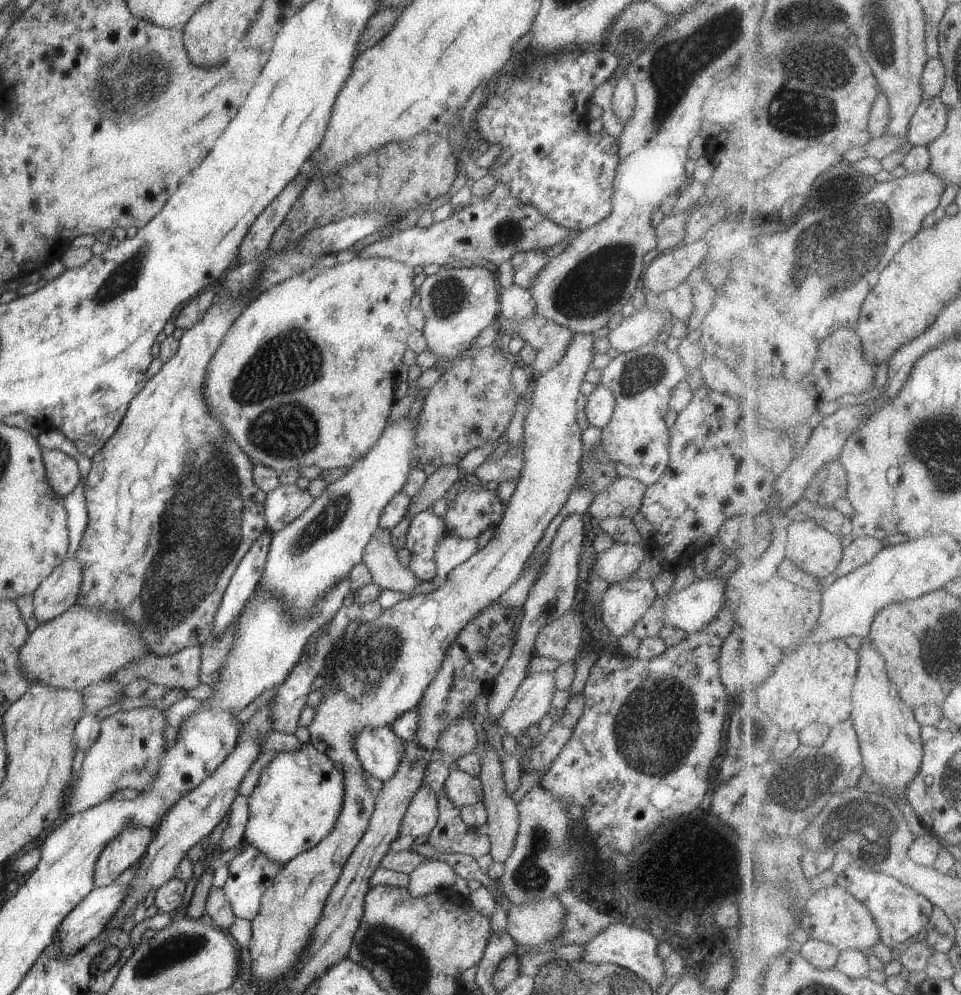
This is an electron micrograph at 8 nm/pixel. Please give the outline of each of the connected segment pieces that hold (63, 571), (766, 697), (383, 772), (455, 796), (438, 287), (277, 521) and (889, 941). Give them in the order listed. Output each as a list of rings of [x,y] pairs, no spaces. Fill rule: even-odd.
[[[64,559],[33,592],[33,611],[39,623],[64,614],[77,602],[82,584],[82,568],[77,559]]]
[[[846,640],[802,646],[798,652],[788,654],[778,672],[758,688],[758,705],[784,730],[802,732],[810,720],[834,728],[854,712],[858,670],[860,654]]]
[[[383,726],[359,731],[355,751],[365,772],[386,782],[396,774],[405,755],[405,744],[392,727]]]
[[[460,769],[450,771],[444,790],[446,796],[459,808],[483,802],[481,781]]]
[[[486,265],[455,269],[440,267],[437,273],[426,277],[419,288],[419,294],[419,308],[425,315],[423,335],[428,344],[428,351],[444,360],[434,366],[443,372],[462,351],[474,344],[475,338],[486,326],[499,320],[496,273]]]
[[[280,485],[266,494],[263,504],[267,530],[272,534],[296,520],[312,504],[308,490],[294,485]]]
[[[856,864],[839,876],[839,884],[846,886],[852,894],[870,907],[879,922],[883,941],[894,950],[912,936],[922,937],[937,907],[931,898],[909,887],[899,878],[888,873],[866,872]]]

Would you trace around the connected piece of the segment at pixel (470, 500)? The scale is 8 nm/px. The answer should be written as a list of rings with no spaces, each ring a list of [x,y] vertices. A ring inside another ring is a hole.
[[[465,483],[454,500],[448,503],[443,519],[450,535],[477,540],[485,530],[495,527],[501,521],[506,507],[498,491],[489,490],[486,486]]]

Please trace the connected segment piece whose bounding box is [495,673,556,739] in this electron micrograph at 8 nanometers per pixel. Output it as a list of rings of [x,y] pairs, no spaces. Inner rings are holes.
[[[530,673],[518,687],[510,706],[495,720],[502,735],[515,739],[548,714],[555,693],[553,673]]]

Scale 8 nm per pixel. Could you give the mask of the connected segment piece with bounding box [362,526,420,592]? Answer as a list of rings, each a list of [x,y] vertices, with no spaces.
[[[379,526],[371,538],[371,542],[365,546],[362,562],[369,568],[373,582],[378,584],[380,588],[410,592],[420,583],[420,580],[418,580],[417,576],[410,569],[402,566],[402,563],[399,562],[397,551],[392,546],[390,531]]]

